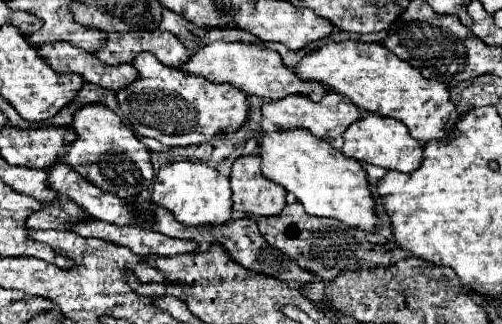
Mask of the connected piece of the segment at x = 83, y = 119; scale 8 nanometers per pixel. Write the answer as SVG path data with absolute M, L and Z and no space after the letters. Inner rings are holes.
M85 104L73 112L71 128L77 134L77 140L67 146L67 152L61 154L59 160L71 164L71 168L79 170L79 174L83 174L83 178L91 184L127 200L151 186L153 166L149 160L149 150L113 110L103 104Z

